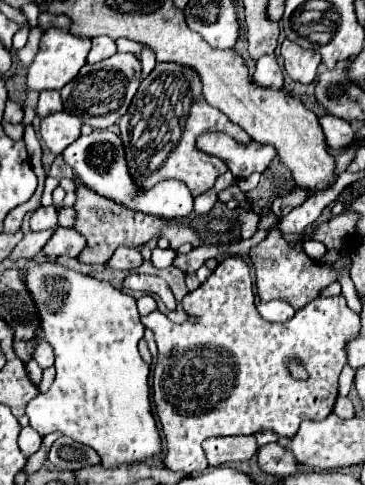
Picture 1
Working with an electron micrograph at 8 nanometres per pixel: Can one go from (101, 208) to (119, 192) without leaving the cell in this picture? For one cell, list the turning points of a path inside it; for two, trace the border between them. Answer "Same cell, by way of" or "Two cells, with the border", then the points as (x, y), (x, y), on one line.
Two cells, with the border (79, 183), (85, 184), (99, 195), (111, 199), (111, 201), (115, 201), (119, 205), (124, 205), (133, 211), (140, 211), (147, 215), (168, 220)

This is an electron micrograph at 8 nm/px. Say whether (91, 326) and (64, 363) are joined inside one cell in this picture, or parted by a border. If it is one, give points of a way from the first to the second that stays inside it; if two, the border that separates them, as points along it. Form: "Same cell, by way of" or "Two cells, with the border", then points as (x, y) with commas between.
Same cell, by way of (79, 345)

